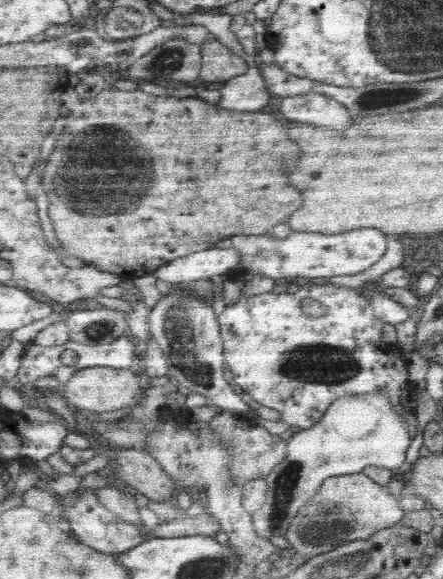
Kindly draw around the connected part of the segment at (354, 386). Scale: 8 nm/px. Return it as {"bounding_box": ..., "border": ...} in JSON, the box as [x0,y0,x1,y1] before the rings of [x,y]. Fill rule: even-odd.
{"bounding_box":[218,285,411,430],"border":[[[305,285],[293,295],[287,292],[281,292],[280,295],[273,292],[261,294],[247,298],[242,293],[237,303],[226,307],[218,317],[224,361],[227,361],[239,388],[253,397],[253,405],[277,410],[281,414],[281,421],[295,430],[303,430],[313,427],[325,415],[327,407],[339,397],[384,391],[394,411],[405,417],[401,397],[407,390],[411,392],[408,359],[398,346],[383,341],[384,321],[375,316],[367,298],[361,296],[359,290],[347,286]],[[303,299],[323,304],[327,307],[327,316],[317,319],[306,317],[302,311]]]}

